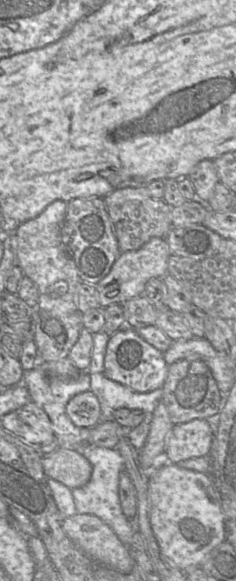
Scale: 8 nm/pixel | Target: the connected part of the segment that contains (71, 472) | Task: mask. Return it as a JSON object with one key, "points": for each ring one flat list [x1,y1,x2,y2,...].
{"points":[[58,448,43,455,42,466,48,478,70,489,84,486,92,474,91,463,80,453,66,448]]}

